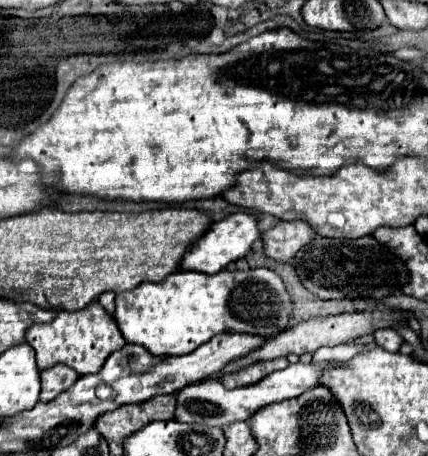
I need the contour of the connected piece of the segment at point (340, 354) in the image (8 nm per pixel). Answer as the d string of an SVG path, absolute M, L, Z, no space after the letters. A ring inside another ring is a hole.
M341 344L341 346L333 346L333 348L319 348L313 354L313 362L325 362L325 360L337 360L337 362L347 362L353 356L367 352L367 346L361 344Z

